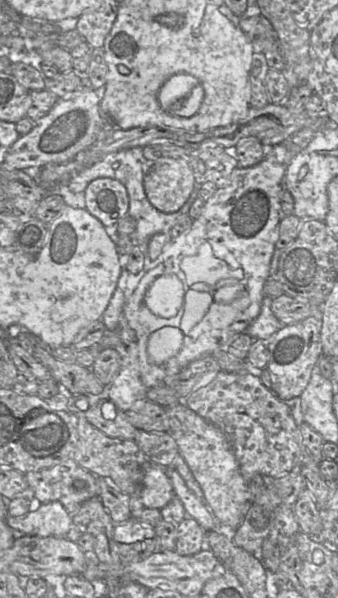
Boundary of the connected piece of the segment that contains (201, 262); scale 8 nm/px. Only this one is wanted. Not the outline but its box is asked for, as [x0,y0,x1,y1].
[180,242,244,288]

